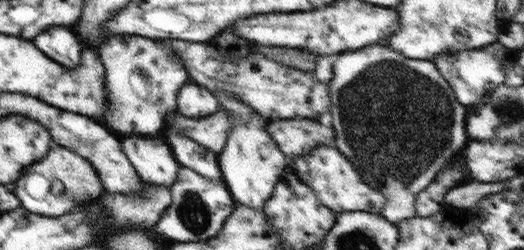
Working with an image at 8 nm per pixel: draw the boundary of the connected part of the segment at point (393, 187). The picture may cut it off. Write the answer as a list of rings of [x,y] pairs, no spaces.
[[[382,43],[335,55],[333,77],[327,85],[331,98],[329,112],[332,115],[332,126],[336,130],[335,146],[347,159],[350,158],[350,162],[354,162],[354,166],[358,166],[358,170],[362,170],[366,183],[385,195],[386,202],[379,213],[386,220],[400,224],[414,218],[416,194],[433,184],[436,174],[440,173],[458,150],[466,146],[468,140],[468,126],[464,124],[464,120],[467,120],[466,108],[458,100],[453,87],[433,61],[407,57]]]

